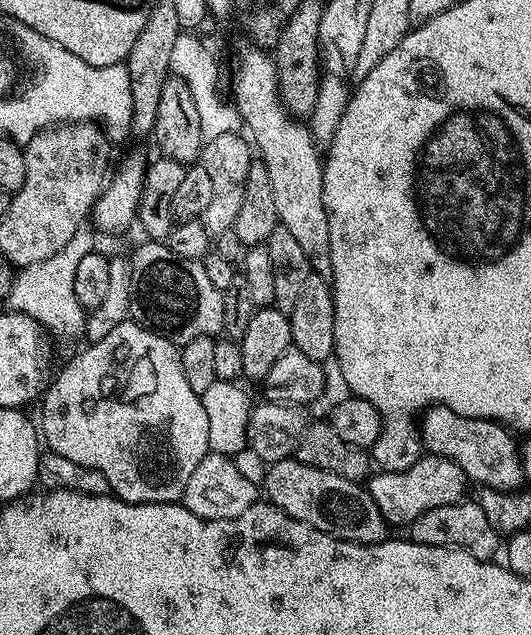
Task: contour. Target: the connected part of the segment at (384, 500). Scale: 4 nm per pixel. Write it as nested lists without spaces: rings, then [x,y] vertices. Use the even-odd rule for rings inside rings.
[[[421,455],[414,464],[397,473],[377,472],[368,478],[366,488],[389,526],[408,527],[418,515],[434,507],[446,507],[465,500],[467,493],[464,492],[470,488],[470,482],[458,463],[445,457]]]

